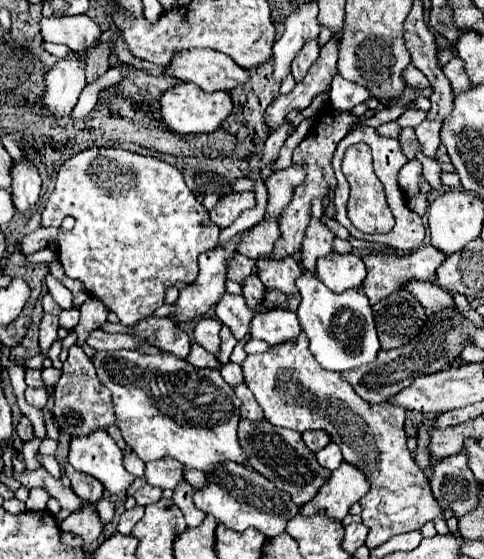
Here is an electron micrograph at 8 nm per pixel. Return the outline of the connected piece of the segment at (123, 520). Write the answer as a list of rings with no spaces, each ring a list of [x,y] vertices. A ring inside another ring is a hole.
[[[138,505],[132,511],[124,511],[120,517],[120,523],[118,523],[118,533],[130,535],[134,525],[142,519],[142,515],[144,515],[144,507],[138,507]]]

